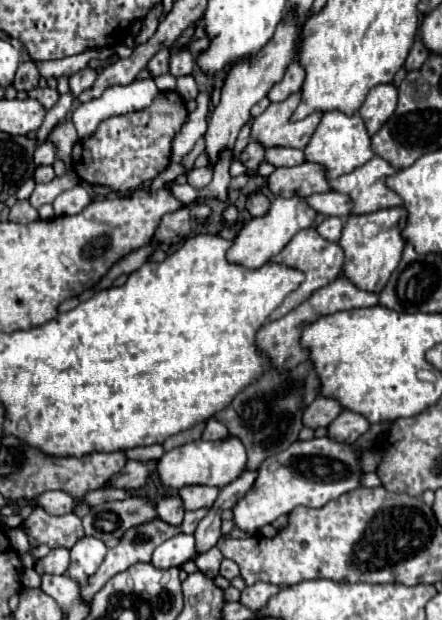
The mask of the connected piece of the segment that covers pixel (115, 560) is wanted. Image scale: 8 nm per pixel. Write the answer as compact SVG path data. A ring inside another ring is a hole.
M200 508L200 510L194 510L194 512L188 510L184 522L178 524L178 526L170 526L170 524L166 524L166 522L162 522L162 520L156 520L156 522L150 522L150 524L136 526L136 528L128 530L128 532L122 536L122 542L120 542L118 546L114 546L114 548L108 550L104 562L102 562L102 564L98 566L98 570L88 578L88 582L86 582L86 584L80 584L80 598L82 598L84 602L92 600L94 594L108 582L108 578L112 578L114 574L126 570L128 566L132 566L132 562L150 562L150 556L152 556L154 548L160 546L162 542L166 542L168 538L172 538L172 536L176 536L176 534L180 534L180 532L184 532L184 534L194 534L196 524L204 518L204 514L208 514L206 508Z

